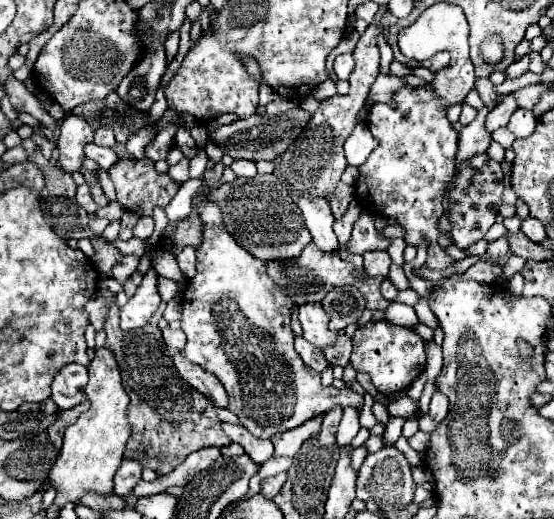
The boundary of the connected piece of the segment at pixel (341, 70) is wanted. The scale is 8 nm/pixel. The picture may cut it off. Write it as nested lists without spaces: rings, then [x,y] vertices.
[[[352,53],[338,55],[336,61],[334,61],[334,71],[336,71],[338,79],[346,81],[346,79],[350,77],[350,73],[354,71],[354,55],[352,55]]]

